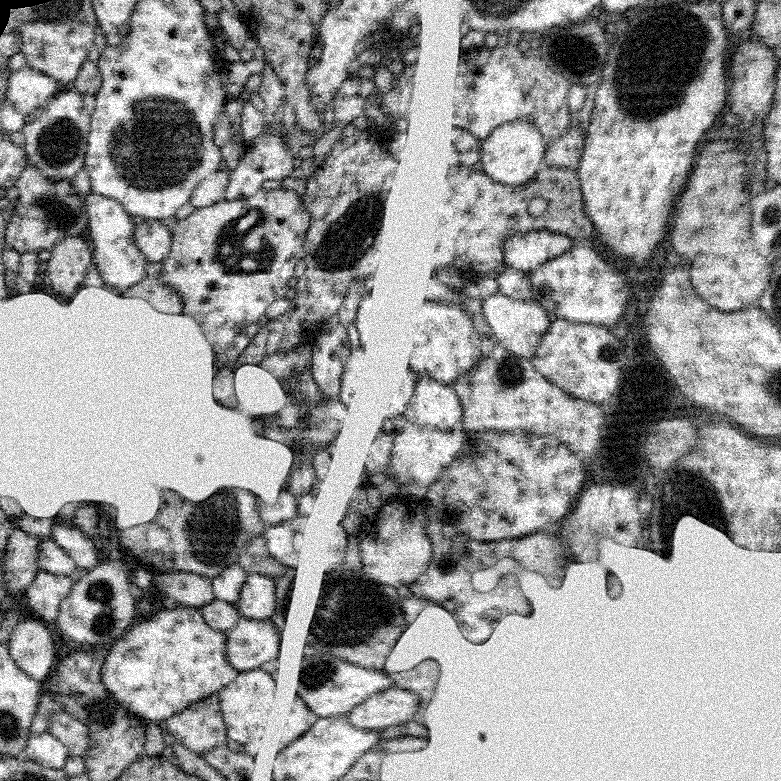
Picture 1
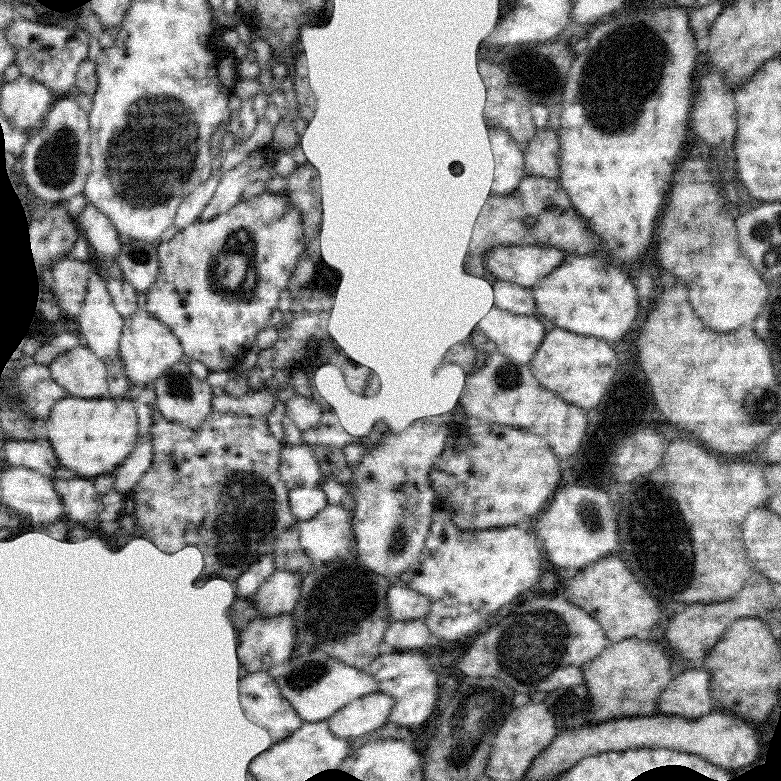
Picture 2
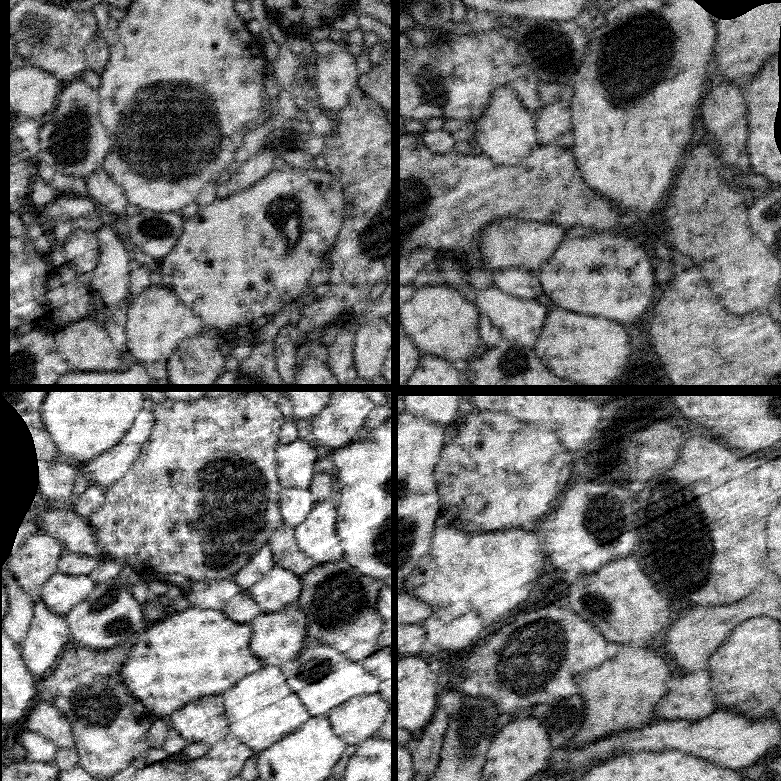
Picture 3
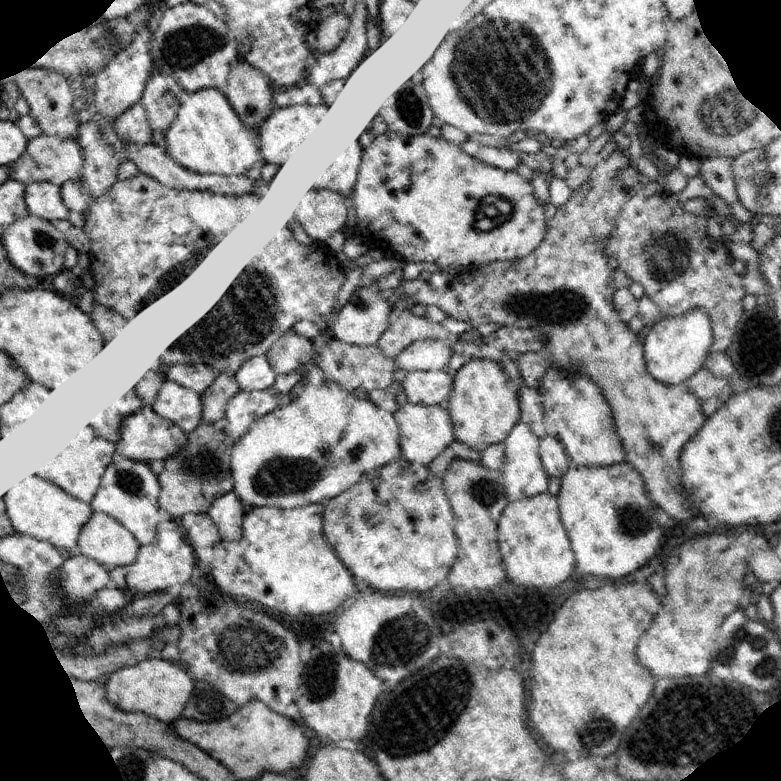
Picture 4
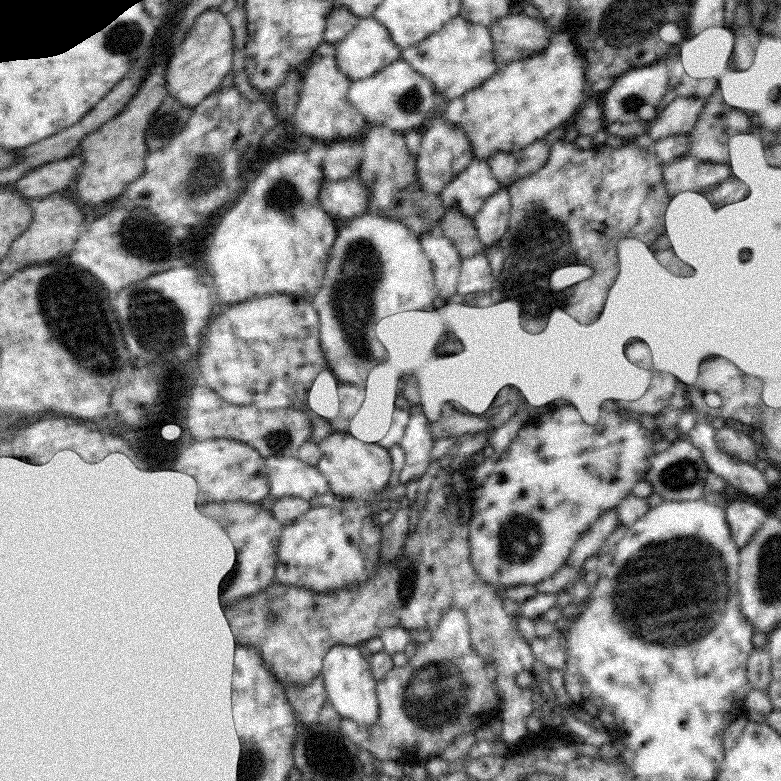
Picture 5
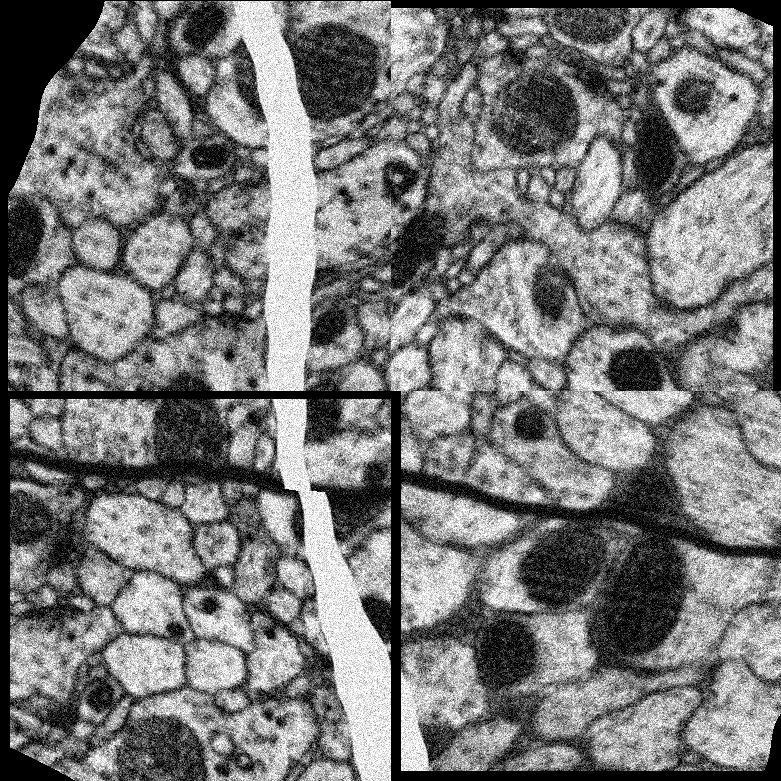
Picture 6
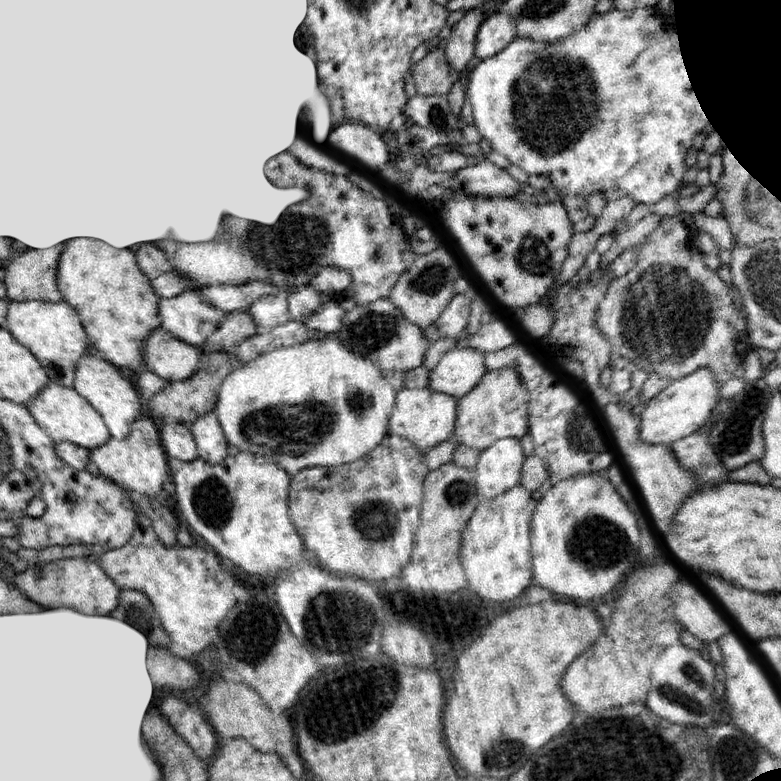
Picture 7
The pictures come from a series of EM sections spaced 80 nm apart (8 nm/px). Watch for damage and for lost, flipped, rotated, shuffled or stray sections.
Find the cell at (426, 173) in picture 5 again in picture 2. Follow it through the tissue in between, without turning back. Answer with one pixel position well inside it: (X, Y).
(265, 642)

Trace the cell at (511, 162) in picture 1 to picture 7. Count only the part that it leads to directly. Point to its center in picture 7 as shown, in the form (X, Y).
(680, 410)

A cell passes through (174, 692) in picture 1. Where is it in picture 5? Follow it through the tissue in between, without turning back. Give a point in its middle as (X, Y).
(523, 103)

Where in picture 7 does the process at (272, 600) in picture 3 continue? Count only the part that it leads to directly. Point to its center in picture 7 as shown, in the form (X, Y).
(189, 319)

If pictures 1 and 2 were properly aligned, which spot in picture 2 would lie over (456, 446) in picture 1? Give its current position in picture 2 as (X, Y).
(448, 439)

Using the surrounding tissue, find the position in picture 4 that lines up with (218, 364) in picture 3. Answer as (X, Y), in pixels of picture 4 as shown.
(323, 235)

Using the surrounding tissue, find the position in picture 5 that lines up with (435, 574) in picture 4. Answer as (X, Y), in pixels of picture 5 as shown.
(214, 374)

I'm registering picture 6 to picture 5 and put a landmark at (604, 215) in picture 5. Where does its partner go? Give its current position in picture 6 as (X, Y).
(122, 432)

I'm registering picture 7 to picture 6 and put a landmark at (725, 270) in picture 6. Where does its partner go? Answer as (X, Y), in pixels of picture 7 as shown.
(726, 572)

